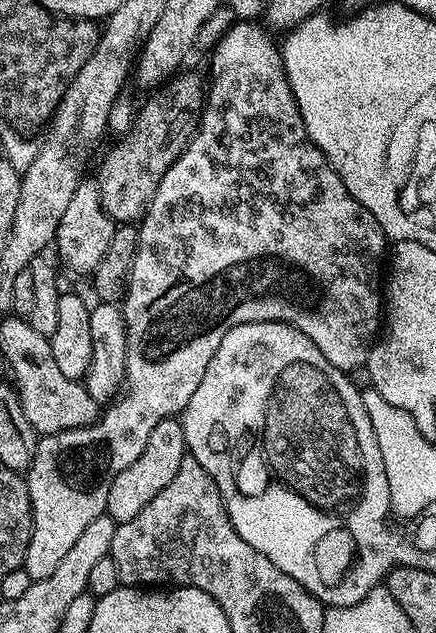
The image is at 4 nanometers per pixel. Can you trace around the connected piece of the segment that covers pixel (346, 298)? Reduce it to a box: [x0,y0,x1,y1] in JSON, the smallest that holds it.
[23,19,386,581]

